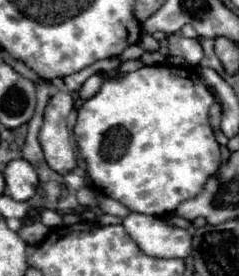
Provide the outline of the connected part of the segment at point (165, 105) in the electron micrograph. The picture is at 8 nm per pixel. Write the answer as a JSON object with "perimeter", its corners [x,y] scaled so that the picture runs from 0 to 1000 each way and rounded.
{"perimeter":[[[724,236],[590,243],[556,264],[456,279],[423,330],[364,359],[305,467],[314,511],[364,591],[364,627],[406,692],[515,736],[540,764],[690,786],[749,736],[824,714],[874,641],[916,620],[916,518],[874,453],[874,388],[900,373],[816,250]]]}

